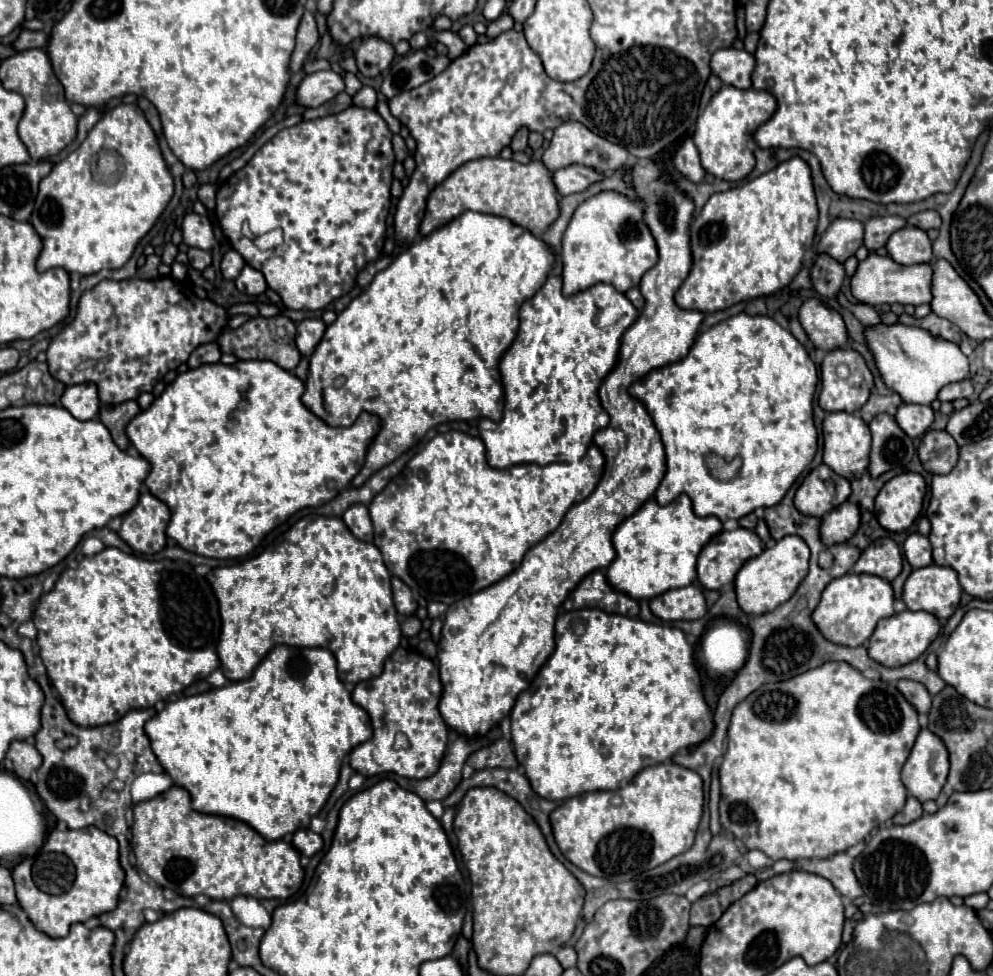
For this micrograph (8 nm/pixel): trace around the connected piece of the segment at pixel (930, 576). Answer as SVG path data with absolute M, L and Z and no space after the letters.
M926 566L914 570L902 592L908 610L924 610L936 618L950 618L960 604L962 588L958 576L948 566Z

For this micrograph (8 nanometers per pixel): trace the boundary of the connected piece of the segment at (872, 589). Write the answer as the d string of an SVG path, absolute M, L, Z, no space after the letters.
M844 574L834 578L822 592L812 620L820 634L840 646L862 646L874 632L878 620L894 614L894 594L890 582L870 574Z

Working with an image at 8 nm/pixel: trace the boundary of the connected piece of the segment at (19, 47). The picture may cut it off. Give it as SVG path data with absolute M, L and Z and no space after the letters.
M22 30L20 36L12 42L12 48L16 52L22 52L22 50L28 50L28 48L44 48L46 46L46 38L48 34L44 32L30 32L30 30Z

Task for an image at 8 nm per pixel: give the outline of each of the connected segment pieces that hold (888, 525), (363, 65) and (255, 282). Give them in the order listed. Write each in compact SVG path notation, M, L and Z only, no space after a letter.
M904 472L894 476L876 496L876 520L888 532L902 532L910 528L920 516L924 494L926 482L920 474Z
M368 38L358 46L354 58L356 58L358 70L366 78L374 78L392 64L394 48L392 48L392 44L380 40L380 38Z
M244 266L240 276L234 282L236 282L236 288L240 292L250 294L250 296L258 296L258 294L262 294L266 290L266 280L264 280L262 272L258 272L252 266Z

